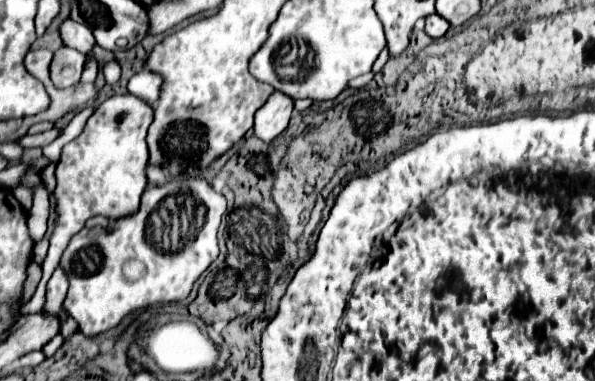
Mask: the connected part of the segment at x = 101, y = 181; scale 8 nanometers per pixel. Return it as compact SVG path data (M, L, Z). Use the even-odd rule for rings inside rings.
M128 94L112 96L94 110L84 132L64 146L62 158L56 166L58 184L54 190L54 196L58 198L58 220L42 264L42 278L32 298L20 308L23 315L38 313L42 309L47 282L58 266L68 240L84 228L88 218L106 216L108 220L120 220L138 212L140 196L146 186L146 132L152 114L154 110L140 98Z

